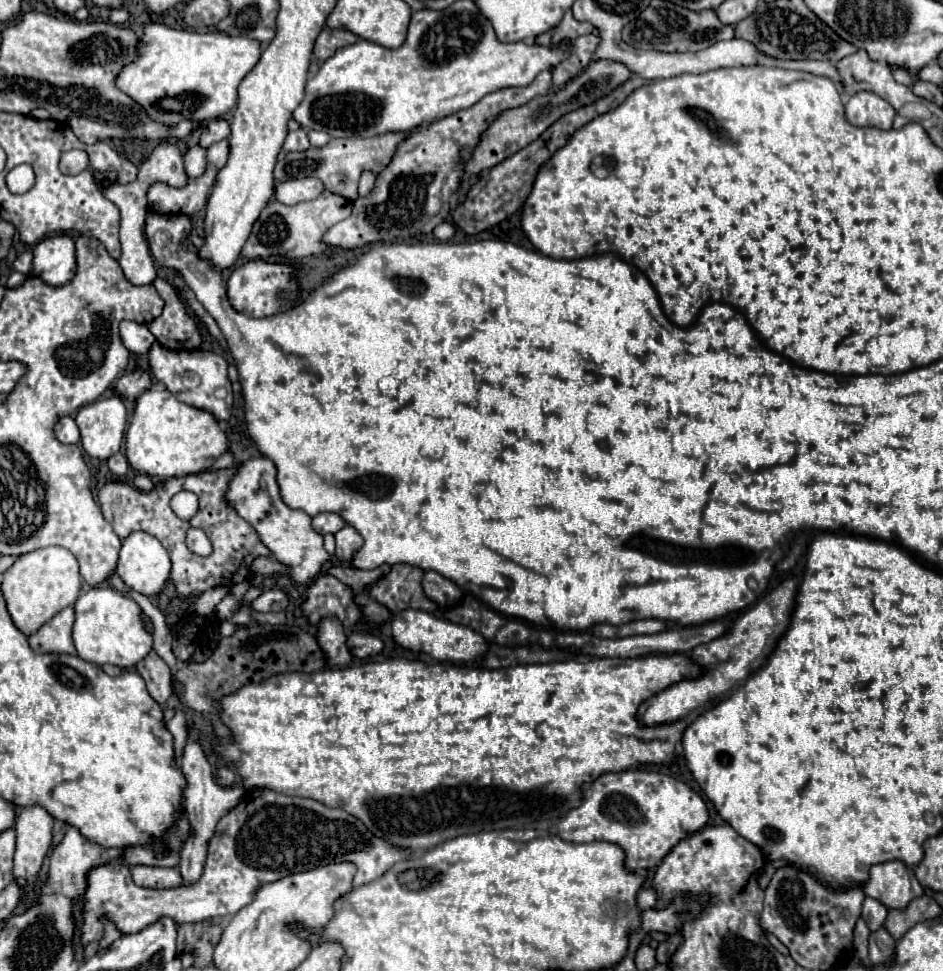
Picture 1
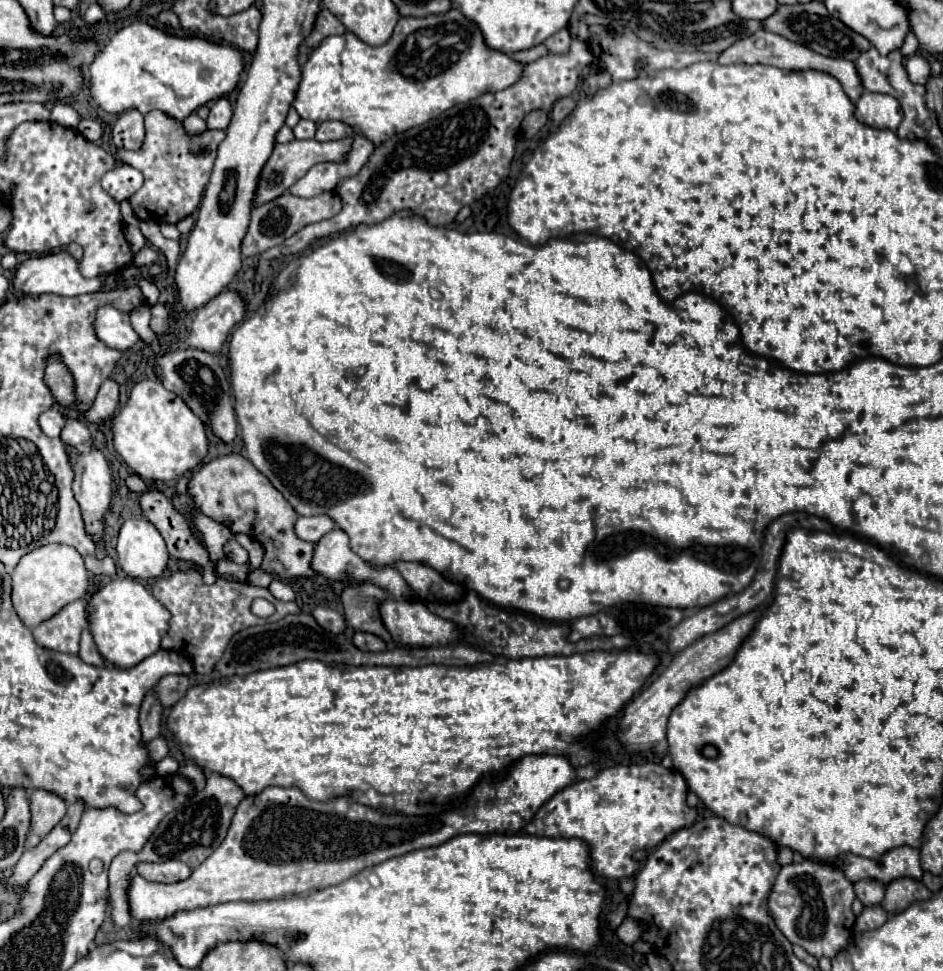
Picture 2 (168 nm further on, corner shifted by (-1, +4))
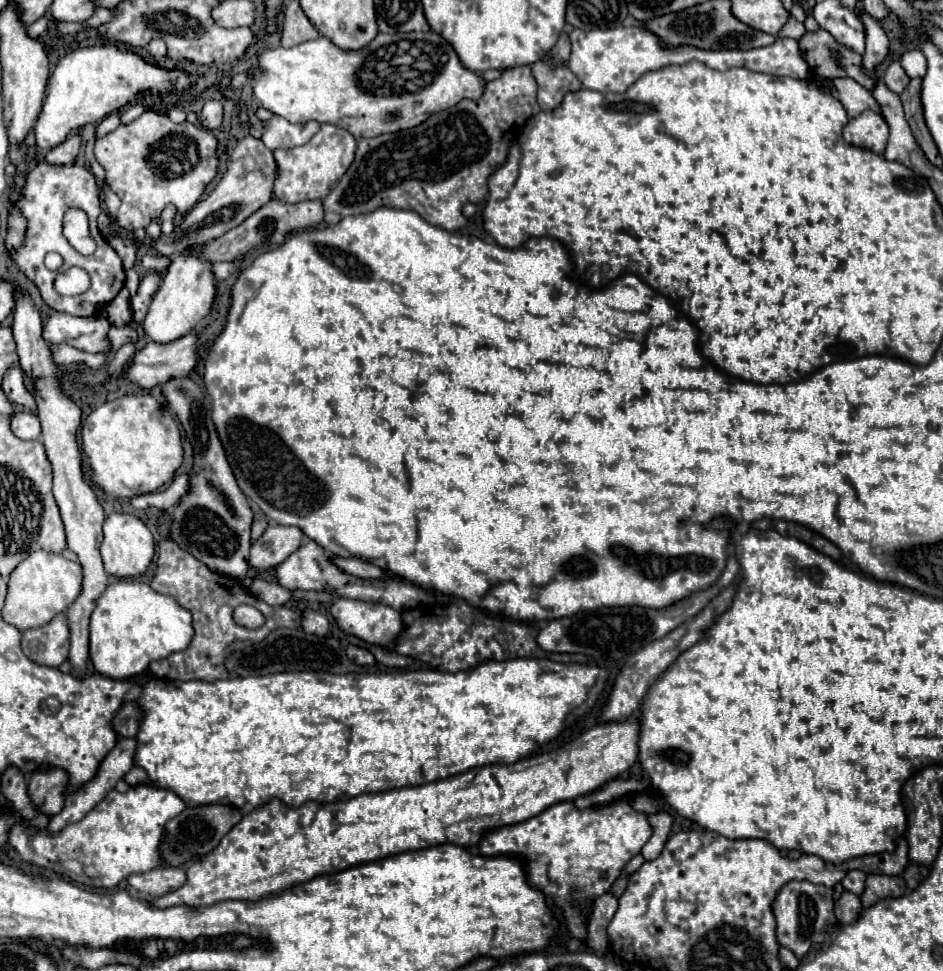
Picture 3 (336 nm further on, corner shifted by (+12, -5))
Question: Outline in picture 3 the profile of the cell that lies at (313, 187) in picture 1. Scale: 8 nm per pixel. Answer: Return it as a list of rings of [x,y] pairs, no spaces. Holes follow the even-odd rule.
[[[322,124],[322,128],[312,136],[312,140],[298,148],[276,148],[276,180],[274,180],[274,196],[282,202],[302,202],[302,200],[318,200],[328,196],[328,192],[340,182],[344,172],[354,160],[356,140],[354,136],[338,128],[334,124]]]

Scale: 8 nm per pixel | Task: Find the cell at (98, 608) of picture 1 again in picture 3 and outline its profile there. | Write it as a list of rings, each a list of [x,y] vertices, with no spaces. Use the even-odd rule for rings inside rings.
[[[118,580],[106,588],[90,616],[90,660],[100,674],[114,680],[126,680],[144,674],[150,662],[168,658],[172,652],[182,652],[184,648],[188,648],[192,636],[192,614],[176,604],[174,596],[154,592],[148,584],[138,580]]]

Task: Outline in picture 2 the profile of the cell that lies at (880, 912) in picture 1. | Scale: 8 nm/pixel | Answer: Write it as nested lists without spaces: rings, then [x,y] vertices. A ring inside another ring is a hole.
[[[859,881],[855,885],[855,893],[857,893],[857,899],[865,907],[875,907],[875,905],[881,905],[881,899],[885,895],[885,887],[879,881]]]

